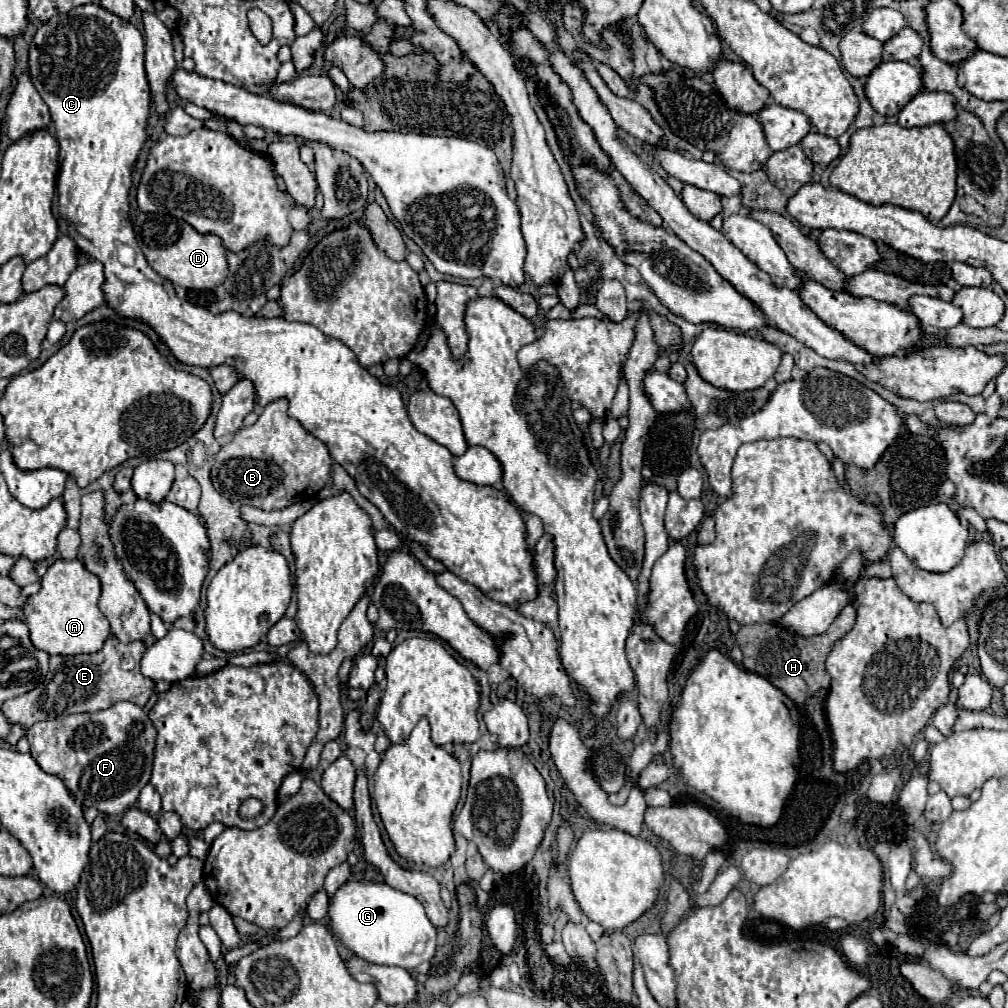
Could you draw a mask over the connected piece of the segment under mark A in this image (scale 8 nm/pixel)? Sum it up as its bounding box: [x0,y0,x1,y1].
[24,559,110,655]

